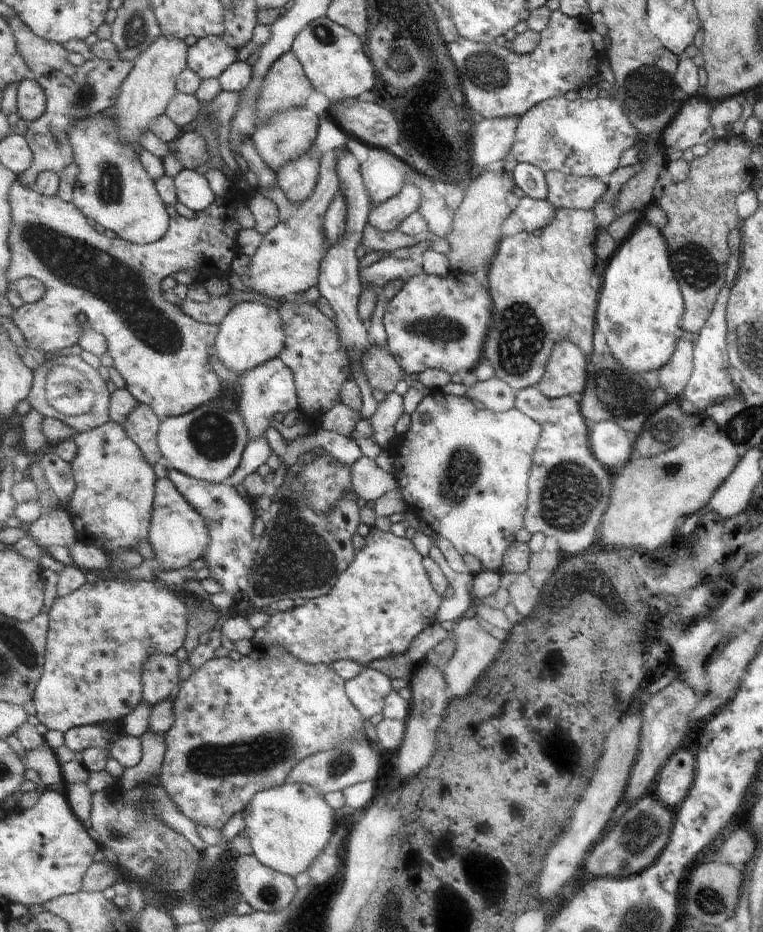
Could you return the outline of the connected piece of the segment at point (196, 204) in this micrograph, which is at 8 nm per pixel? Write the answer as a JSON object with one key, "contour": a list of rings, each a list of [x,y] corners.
{"contour":[[[183,168],[175,177],[178,202],[184,204],[195,213],[209,208],[217,197],[211,190],[207,178],[200,172]]]}

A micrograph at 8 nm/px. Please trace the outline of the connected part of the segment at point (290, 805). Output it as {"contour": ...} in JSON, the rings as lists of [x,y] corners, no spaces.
{"contour":[[[284,784],[255,794],[244,810],[254,854],[265,866],[298,878],[330,847],[339,811],[309,784]]]}

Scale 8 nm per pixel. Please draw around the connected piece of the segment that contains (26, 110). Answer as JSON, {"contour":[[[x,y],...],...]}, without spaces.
{"contour":[[[24,80],[18,86],[17,114],[27,123],[43,118],[48,107],[48,100],[41,83]]]}

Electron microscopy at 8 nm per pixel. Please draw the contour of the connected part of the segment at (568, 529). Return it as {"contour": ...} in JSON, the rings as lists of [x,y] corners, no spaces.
{"contour":[[[537,386],[516,391],[516,408],[543,426],[529,480],[529,510],[525,514],[525,527],[531,534],[541,533],[556,538],[564,554],[575,556],[587,552],[593,546],[593,540],[597,538],[597,528],[603,522],[603,516],[611,504],[613,482],[612,471],[599,464],[591,450],[588,421],[573,397],[574,395],[565,395],[551,399]]]}

